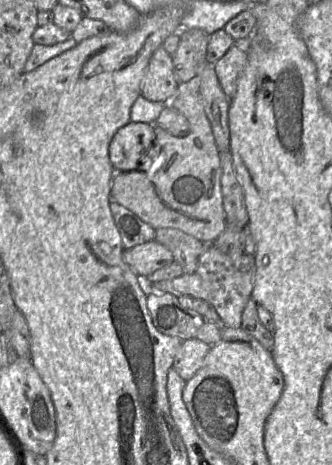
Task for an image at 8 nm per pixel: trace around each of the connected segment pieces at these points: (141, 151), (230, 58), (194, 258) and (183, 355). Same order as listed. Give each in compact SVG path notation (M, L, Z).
M130 121L119 128L109 145L115 171L153 170L156 142L155 124Z
M249 38L236 40L227 52L214 63L219 82L229 98L237 90L238 78L248 61Z
M176 228L155 229L155 241L166 246L185 274L196 273L199 259L208 244Z
M197 338L183 341L177 352L173 369L186 382L189 381L202 367L211 346Z

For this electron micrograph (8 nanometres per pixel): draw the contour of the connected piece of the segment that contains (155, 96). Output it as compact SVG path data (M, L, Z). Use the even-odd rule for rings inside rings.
M161 45L152 54L141 83L141 95L151 101L165 102L178 89L172 55Z

